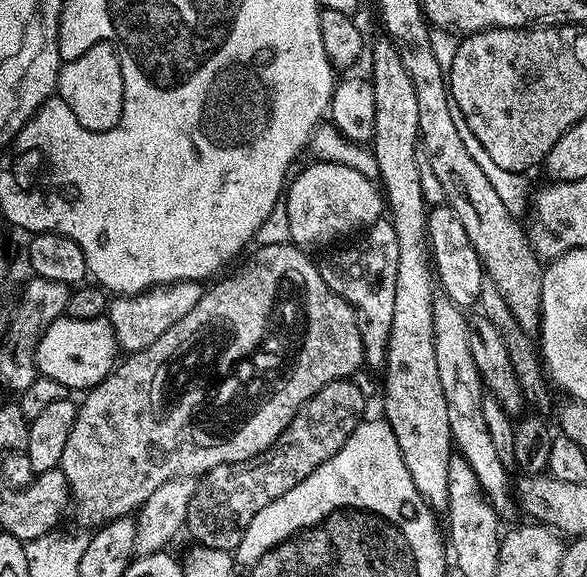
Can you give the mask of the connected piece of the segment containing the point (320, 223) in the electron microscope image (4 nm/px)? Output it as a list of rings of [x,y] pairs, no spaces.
[[[311,162],[304,172],[297,172],[285,188],[287,232],[296,248],[312,250],[318,244],[331,244],[350,232],[362,233],[384,215],[382,191],[365,174],[357,174],[349,166]]]

